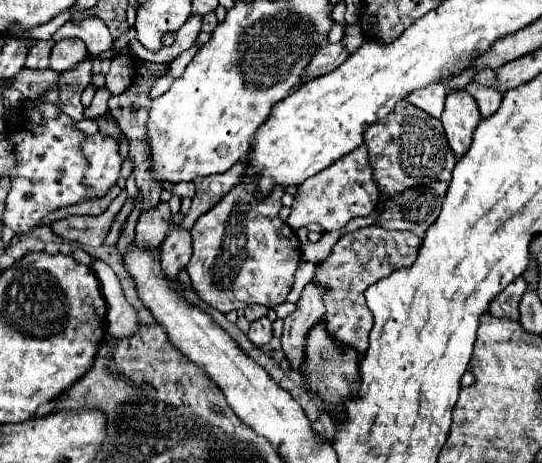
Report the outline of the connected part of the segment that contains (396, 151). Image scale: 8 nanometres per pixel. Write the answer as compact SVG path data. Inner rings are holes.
M399 101L393 113L371 125L365 133L365 145L369 149L369 163L373 167L373 179L377 181L379 193L389 197L415 185L427 185L435 179L451 181L451 171L457 163L453 149L447 145L441 121L435 121L435 117L409 101Z

